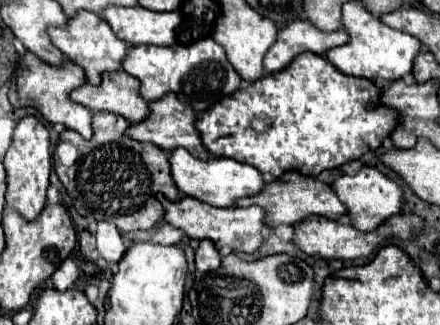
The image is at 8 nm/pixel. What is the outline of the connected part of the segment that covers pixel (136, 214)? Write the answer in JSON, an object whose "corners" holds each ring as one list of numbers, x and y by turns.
{"corners":[[97,112,93,116,95,134,91,140,85,140,73,130,65,130,59,140,71,142,75,148,75,162,69,166,63,164,59,160,59,150,55,150,55,172,67,188,79,214,91,216,99,222,111,222,121,232,151,230,155,224,165,220,165,208,155,194,163,194,167,200,177,202,181,200,181,192,173,186,173,178,169,174,169,154,153,144,143,144,129,138,125,134,127,126,129,120,123,120,121,116]]}

